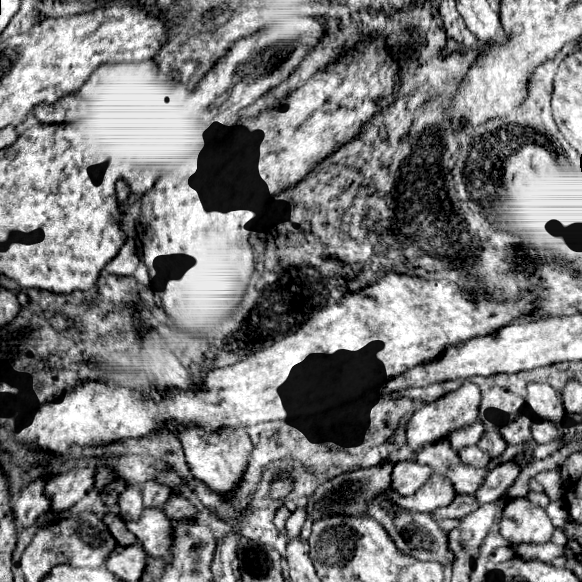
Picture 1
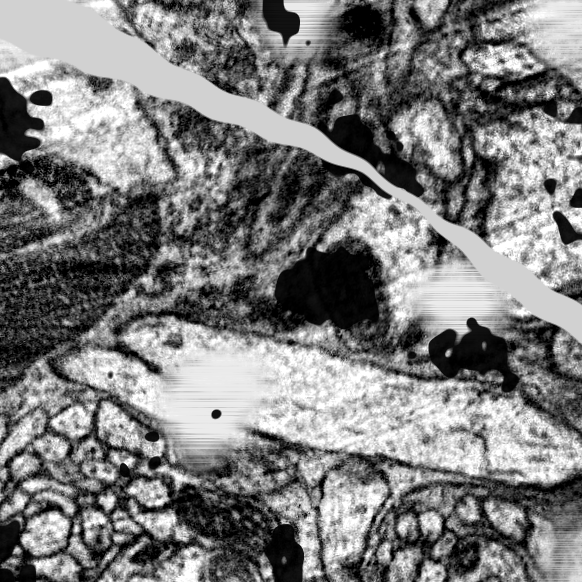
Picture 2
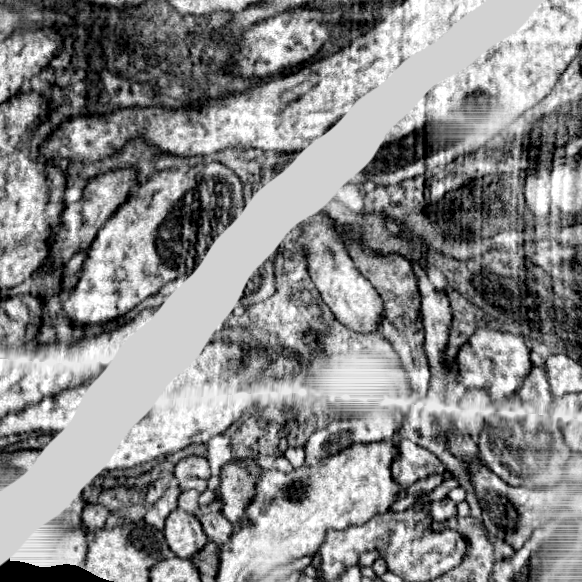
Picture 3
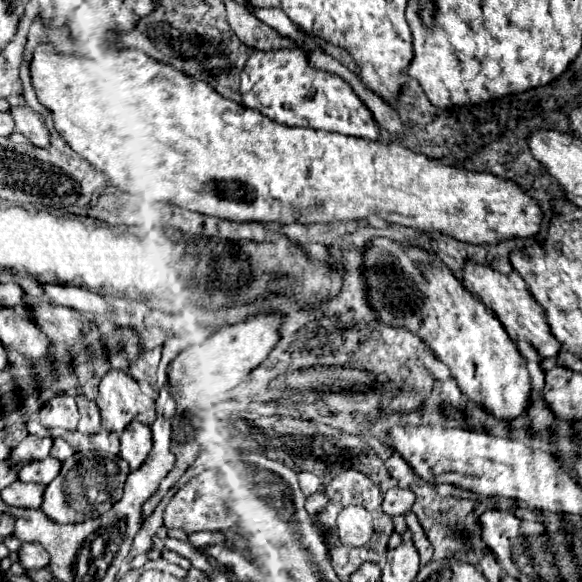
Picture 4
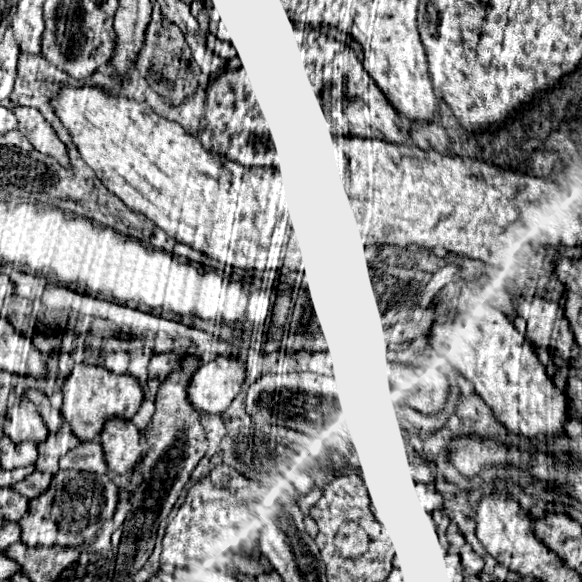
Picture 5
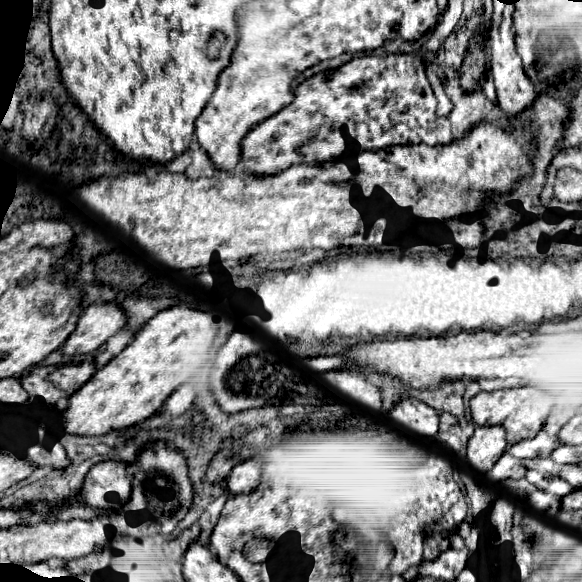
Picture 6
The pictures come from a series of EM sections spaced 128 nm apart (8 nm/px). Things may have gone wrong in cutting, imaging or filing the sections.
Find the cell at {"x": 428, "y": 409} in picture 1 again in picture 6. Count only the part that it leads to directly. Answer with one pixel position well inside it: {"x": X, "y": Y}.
{"x": 523, "y": 409}

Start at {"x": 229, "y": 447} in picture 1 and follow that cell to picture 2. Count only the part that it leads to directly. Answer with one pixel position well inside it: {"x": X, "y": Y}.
{"x": 352, "y": 495}

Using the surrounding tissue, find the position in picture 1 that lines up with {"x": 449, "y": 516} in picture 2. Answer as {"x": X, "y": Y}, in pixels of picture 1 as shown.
{"x": 116, "y": 504}

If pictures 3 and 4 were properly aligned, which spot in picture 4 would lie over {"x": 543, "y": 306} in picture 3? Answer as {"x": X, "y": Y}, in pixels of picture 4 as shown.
{"x": 83, "y": 352}

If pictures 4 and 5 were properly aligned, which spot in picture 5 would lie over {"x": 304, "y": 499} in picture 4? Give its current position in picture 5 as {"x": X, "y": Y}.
{"x": 304, "y": 514}

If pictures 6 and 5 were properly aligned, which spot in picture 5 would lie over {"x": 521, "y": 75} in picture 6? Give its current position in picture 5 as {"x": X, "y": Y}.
{"x": 105, "y": 72}

